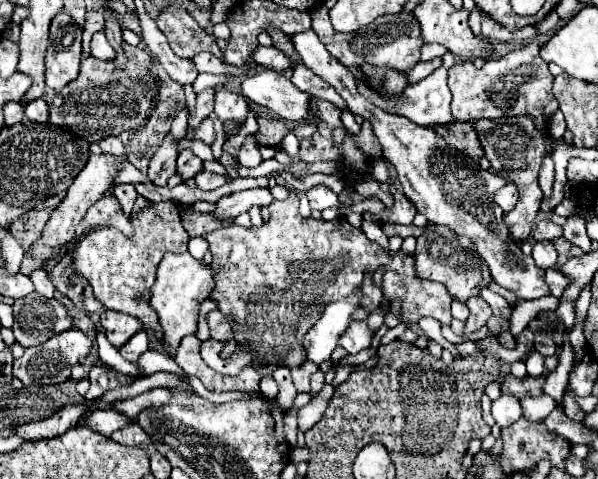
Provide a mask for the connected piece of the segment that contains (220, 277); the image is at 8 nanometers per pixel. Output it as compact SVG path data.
M290 188L290 194L286 200L274 200L270 206L270 220L266 220L260 228L240 228L236 224L228 228L218 228L208 234L208 244L212 252L212 270L216 286L212 290L212 300L218 304L218 310L232 318L234 326L234 338L238 342L236 350L230 358L222 360L222 366L212 366L216 372L226 376L238 376L242 368L250 366L256 368L258 374L272 376L272 372L280 366L286 368L298 368L302 362L306 362L306 352L302 346L304 334L312 328L312 322L320 318L324 312L324 306L328 302L334 302L336 298L344 298L352 286L362 284L362 274L366 270L374 272L378 266L388 268L388 294L384 294L388 300L400 298L402 300L402 318L410 324L416 324L420 316L432 316L444 324L450 324L450 294L446 286L440 286L432 280L420 280L414 270L414 258L396 254L390 258L390 254L380 248L376 242L368 240L366 234L360 228L354 228L348 224L344 216L338 216L332 222L326 220L314 220L314 218L302 218L298 212L298 194Z

